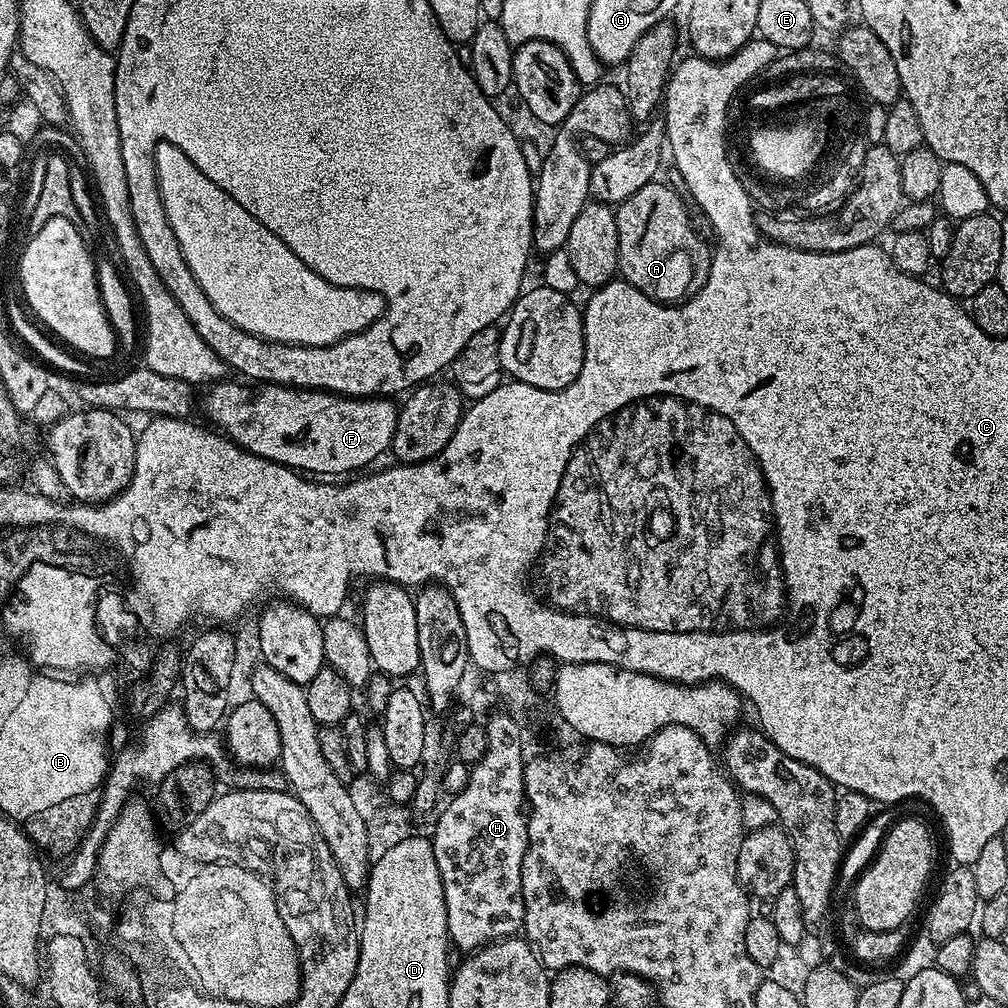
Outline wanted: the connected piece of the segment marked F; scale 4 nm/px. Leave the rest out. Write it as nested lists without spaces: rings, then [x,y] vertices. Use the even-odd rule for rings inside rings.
[[[220,382],[211,389],[212,392],[212,412],[215,418],[224,426],[223,431],[228,439],[233,440],[235,444],[248,449],[249,452],[260,456],[263,460],[275,460],[277,464],[284,465],[285,468],[299,470],[304,472],[352,472],[355,468],[364,468],[371,460],[379,458],[383,452],[387,453],[392,446],[392,435],[396,429],[396,418],[398,415],[397,405],[392,405],[393,401],[388,398],[361,398],[359,396],[342,396],[335,392],[326,392],[323,390],[313,390],[310,388],[294,388],[282,384],[264,384],[256,392],[256,397],[252,400],[249,408],[244,408],[244,388],[240,384],[228,384],[229,382]]]

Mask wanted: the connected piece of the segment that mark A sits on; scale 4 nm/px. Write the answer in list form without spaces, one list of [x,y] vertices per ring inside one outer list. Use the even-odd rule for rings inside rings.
[[[660,183],[642,186],[642,190],[630,194],[630,198],[615,209],[620,255],[618,272],[650,299],[676,302],[689,295],[692,279],[696,279],[697,285],[706,282],[710,252],[704,249],[699,234],[692,229],[685,197],[680,197],[670,185]]]

